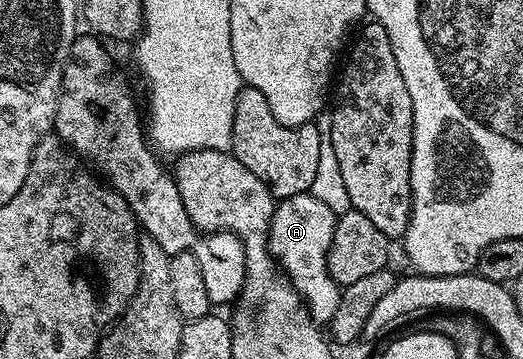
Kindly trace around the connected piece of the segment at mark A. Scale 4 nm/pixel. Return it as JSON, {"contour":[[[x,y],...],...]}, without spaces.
{"contour":[[[303,194],[279,199],[270,223],[270,253],[309,308],[311,320],[322,326],[329,325],[342,297],[340,286],[328,274],[326,265],[335,219],[335,212],[328,210],[324,202],[315,196]]]}

